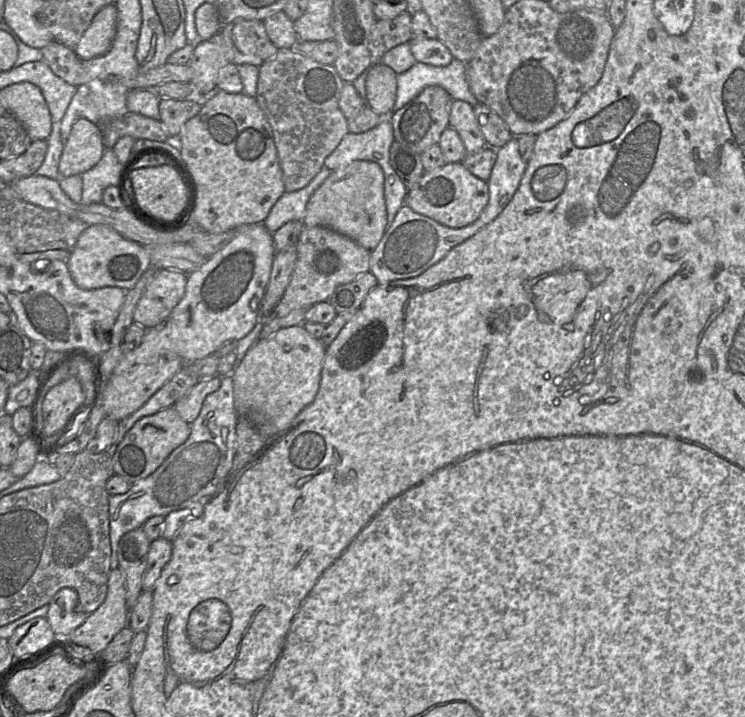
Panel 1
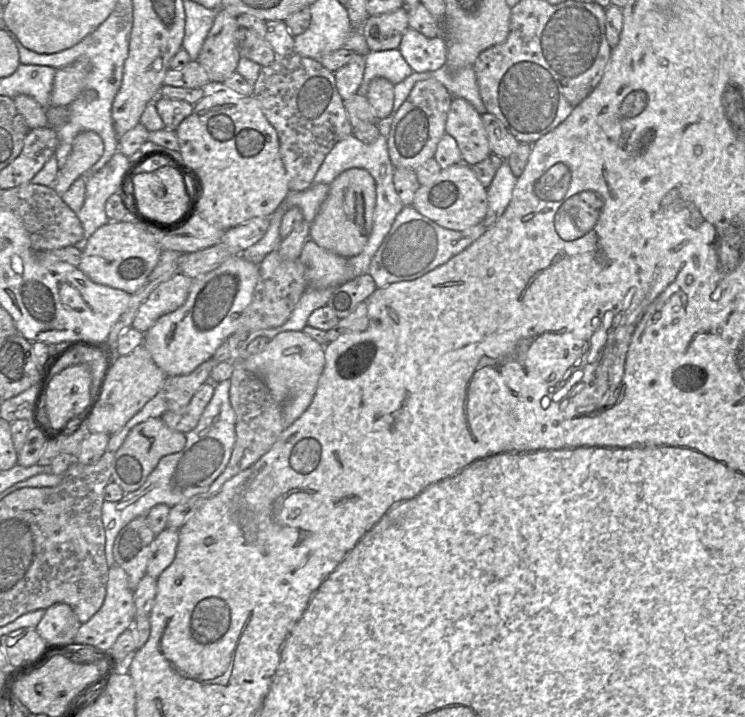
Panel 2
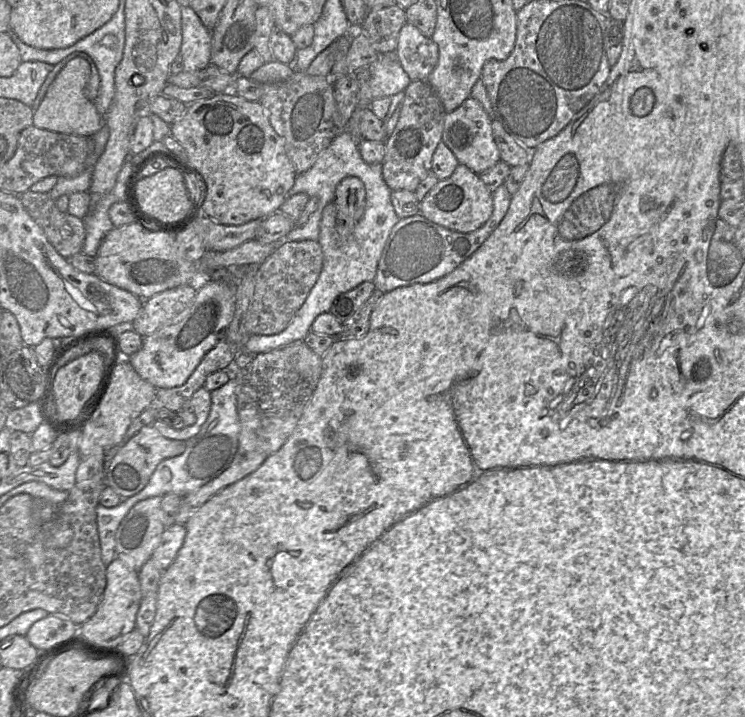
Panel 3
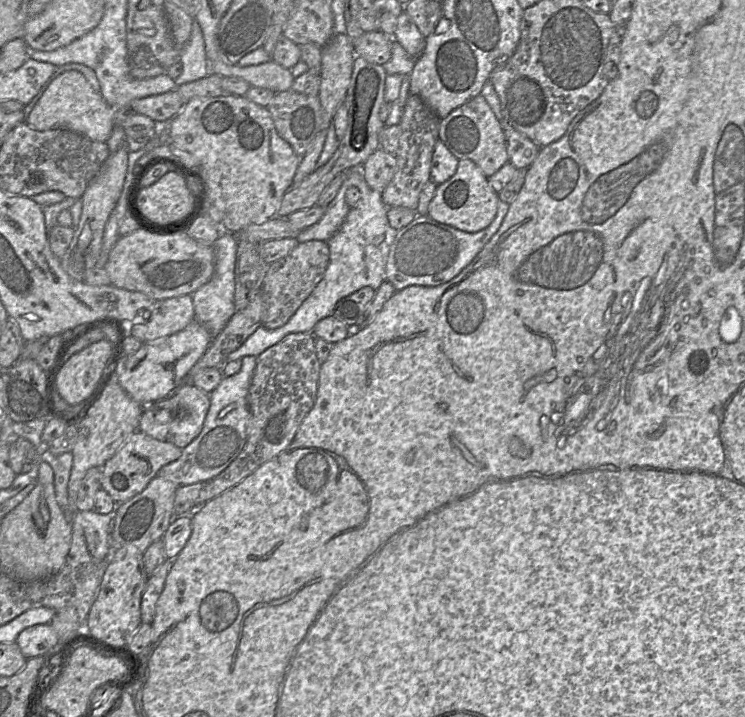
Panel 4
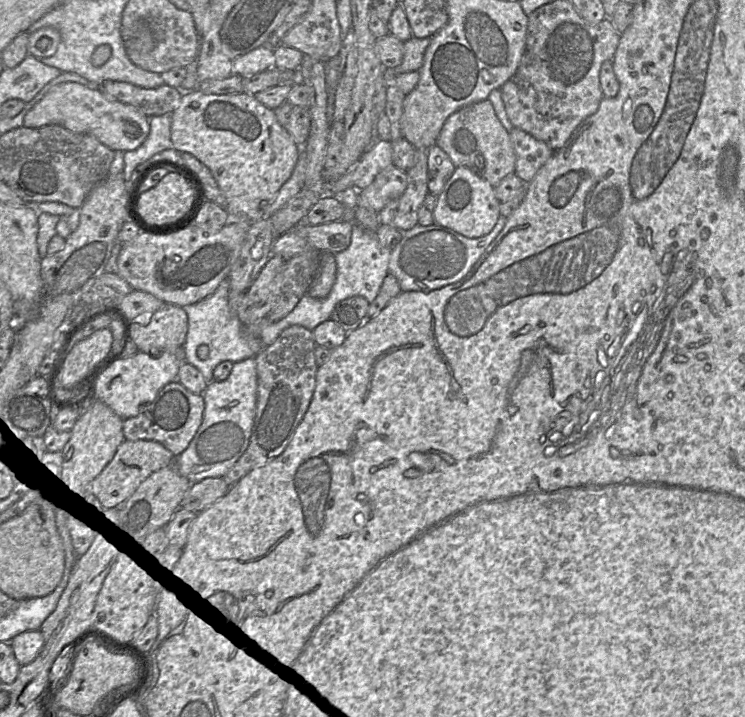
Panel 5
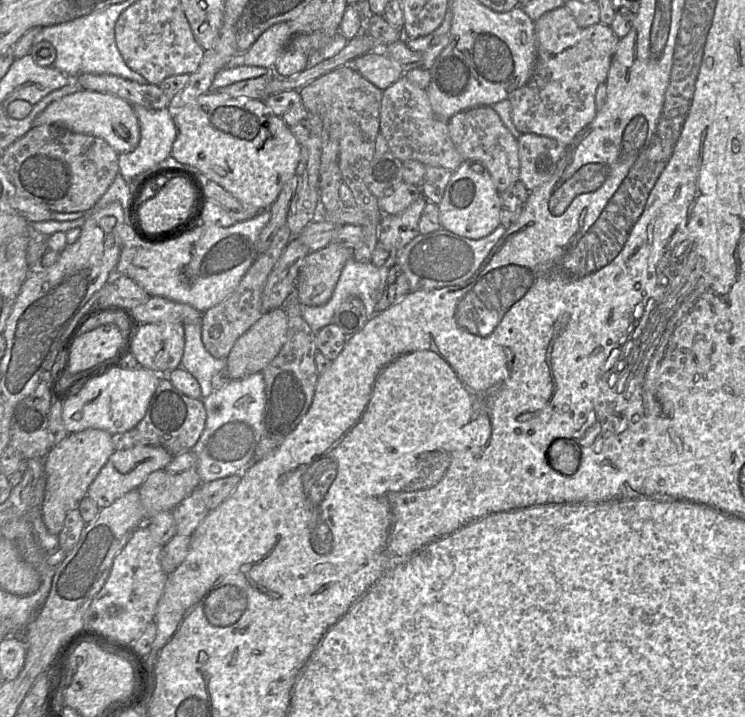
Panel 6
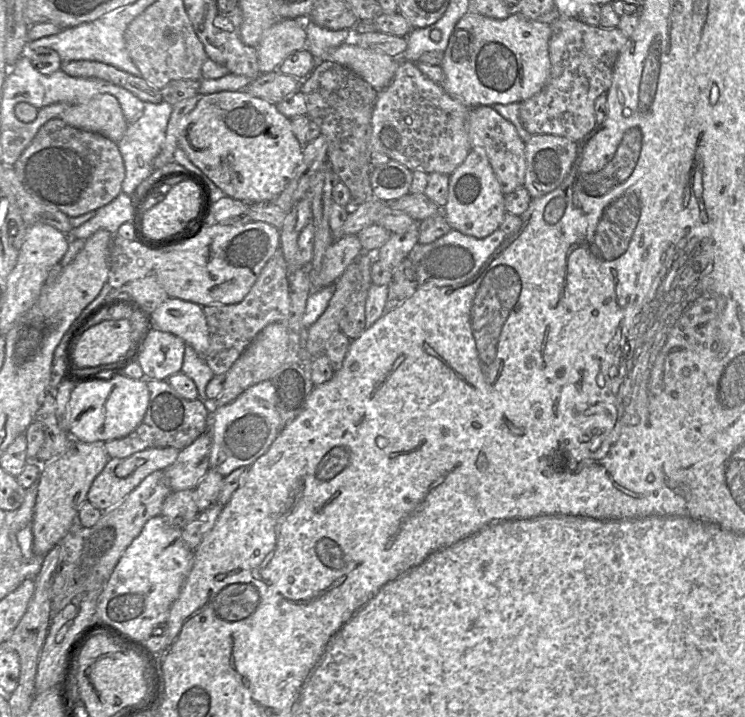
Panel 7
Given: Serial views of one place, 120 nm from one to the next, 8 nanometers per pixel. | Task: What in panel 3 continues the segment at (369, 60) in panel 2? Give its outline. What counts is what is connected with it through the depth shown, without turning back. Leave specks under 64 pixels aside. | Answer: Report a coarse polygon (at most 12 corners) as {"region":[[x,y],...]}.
{"region":[[388,55],[368,67],[372,100],[405,91],[411,82]]}

